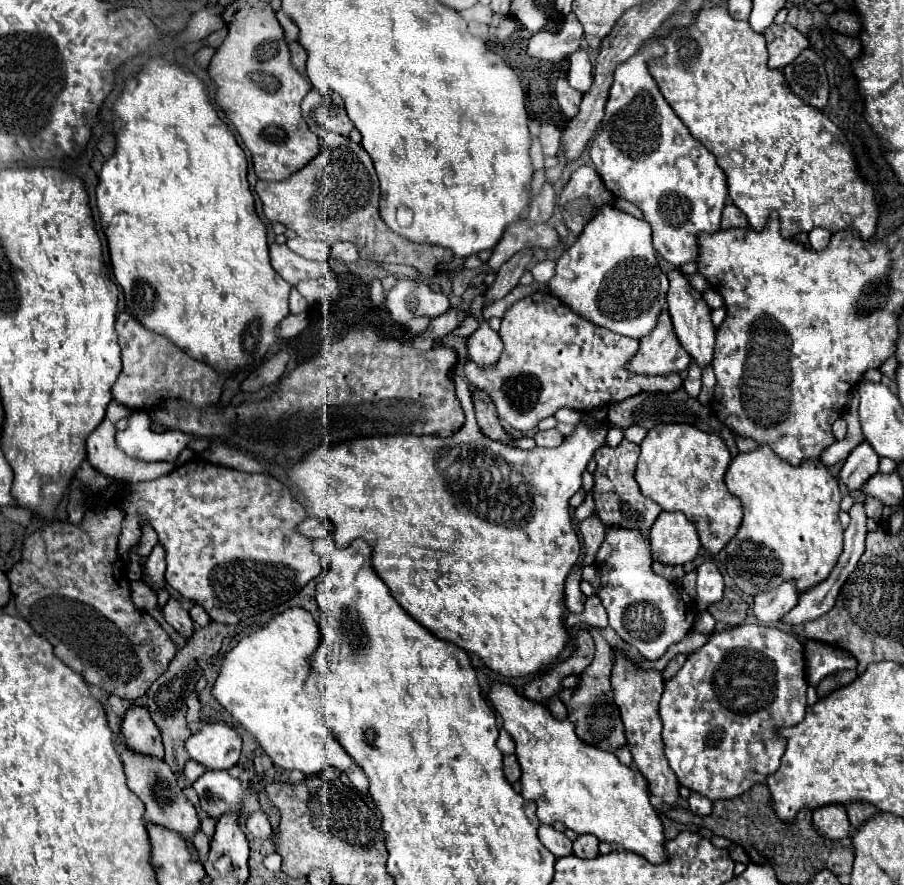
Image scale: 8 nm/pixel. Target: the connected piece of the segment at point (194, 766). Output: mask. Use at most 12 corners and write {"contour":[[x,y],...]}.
{"contour":[[189,760],[185,764],[187,782],[193,784],[205,768],[197,762]]}

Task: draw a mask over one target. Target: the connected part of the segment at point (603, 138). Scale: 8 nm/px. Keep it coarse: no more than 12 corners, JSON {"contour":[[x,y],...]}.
{"contour":[[639,54],[615,70],[591,160],[681,268],[727,178]]}

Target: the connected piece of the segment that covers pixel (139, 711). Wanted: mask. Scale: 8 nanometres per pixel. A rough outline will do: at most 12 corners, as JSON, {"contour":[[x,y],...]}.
{"contour":[[131,706],[121,724],[131,752],[163,760],[163,744],[145,708]]}

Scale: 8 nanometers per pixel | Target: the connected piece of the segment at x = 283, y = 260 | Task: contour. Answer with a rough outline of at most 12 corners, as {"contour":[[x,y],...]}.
{"contour":[[285,244],[269,246],[271,266],[295,286],[329,274],[327,262],[297,256]]}

